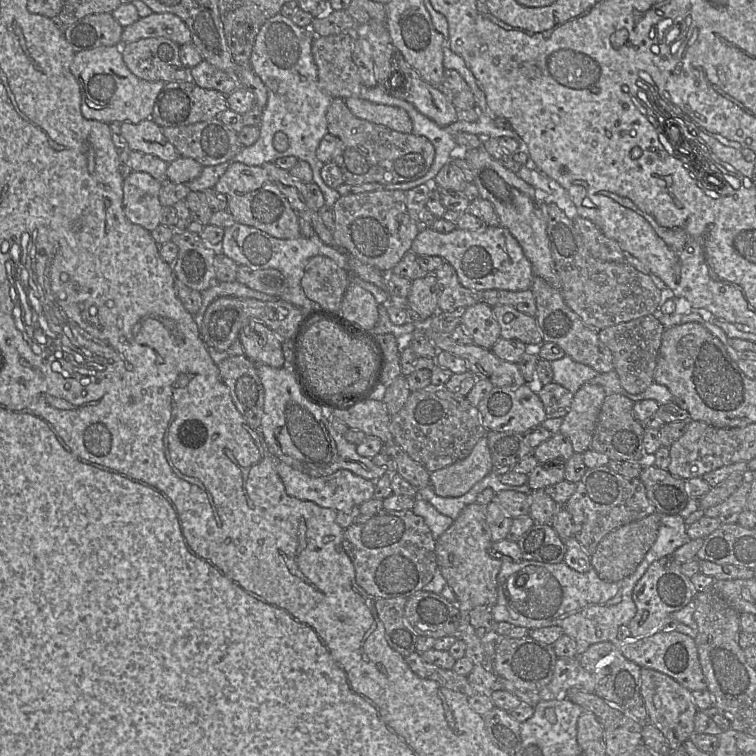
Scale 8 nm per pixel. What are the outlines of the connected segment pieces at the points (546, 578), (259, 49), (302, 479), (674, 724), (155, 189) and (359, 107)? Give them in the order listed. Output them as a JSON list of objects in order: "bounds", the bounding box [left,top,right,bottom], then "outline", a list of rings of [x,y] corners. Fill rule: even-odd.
[{"bounds":[492,516,690,661],"outline":[[[680,516],[662,517],[656,542],[645,559],[633,575],[619,582],[603,581],[593,569],[587,573],[576,572],[565,563],[550,565],[536,561],[502,562],[497,577],[497,603],[492,607],[493,618],[497,623],[506,622],[513,627],[522,627],[529,631],[550,627],[560,628],[564,635],[576,642],[578,661],[592,645],[598,643],[610,642],[620,648],[625,644],[617,638],[618,631],[620,627],[628,626],[637,611],[633,601],[635,586],[653,563],[661,559],[670,559],[678,548],[690,541],[686,530],[687,526]]]},{"bounds":[186,14,341,207],"outline":[[[276,14],[269,18],[260,28],[254,42],[253,50],[249,60],[249,66],[260,77],[267,88],[267,103],[263,108],[262,119],[259,124],[259,139],[251,146],[243,147],[232,159],[215,166],[204,166],[200,175],[192,181],[186,183],[191,191],[201,191],[213,188],[228,167],[235,162],[240,162],[249,166],[262,166],[267,162],[275,162],[278,158],[295,156],[298,160],[309,163],[313,171],[313,183],[315,183],[323,193],[325,205],[332,207],[341,196],[336,189],[326,185],[321,178],[320,170],[324,163],[319,161],[316,151],[322,139],[328,134],[326,113],[333,100],[329,94],[320,87],[318,79],[318,69],[312,55],[312,42],[315,34],[310,28],[304,28],[293,23],[290,18]],[[277,132],[283,132],[288,138],[288,148],[285,151],[278,151],[273,145],[274,136]]]},{"bounds":[275,460,374,512],"outline":[[[281,460],[275,461],[275,469],[284,484],[286,492],[300,500],[311,501],[320,507],[337,512],[346,512],[373,498],[374,482],[357,476],[348,470],[338,470],[329,476],[314,477]]]},{"bounds":[641,668,698,749],"outline":[[[642,668],[641,698],[648,713],[648,722],[664,734],[672,749],[690,740],[695,732],[694,718],[698,711],[692,691],[661,672]]]},{"bounds":[123,171,163,232],"outline":[[[131,171],[123,181],[123,211],[133,224],[149,232],[160,225],[163,206],[159,200],[162,183],[146,172]]]},{"bounds":[344,96,412,133],"outline":[[[354,96],[346,98],[344,101],[349,110],[358,118],[401,133],[412,133],[412,121],[402,108],[377,104]]]}]

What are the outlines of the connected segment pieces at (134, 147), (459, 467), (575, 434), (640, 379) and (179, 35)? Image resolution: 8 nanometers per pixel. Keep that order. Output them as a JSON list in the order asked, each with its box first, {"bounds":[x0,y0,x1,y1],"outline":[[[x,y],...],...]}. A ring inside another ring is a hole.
[{"bounds":[118,119,181,163],"outline":[[[152,119],[138,123],[122,122],[118,125],[118,134],[131,151],[151,154],[167,163],[181,156]]]},{"bounds":[430,436,493,498],"outline":[[[485,436],[466,458],[430,473],[430,485],[440,497],[458,498],[483,480],[493,468]]]},{"bounds":[560,383,607,453],"outline":[[[585,383],[575,394],[569,412],[563,417],[560,434],[567,437],[576,453],[590,450],[597,418],[607,396],[602,386]]]},{"bounds":[598,315,665,394],"outline":[[[649,315],[598,332],[600,341],[613,355],[614,371],[628,393],[640,394],[654,383],[654,371],[665,330],[664,325],[654,315]]]},{"bounds":[121,13,191,45],"outline":[[[151,13],[124,27],[121,43],[142,38],[165,37],[179,45],[191,43],[191,34],[184,21],[172,13]]]}]

